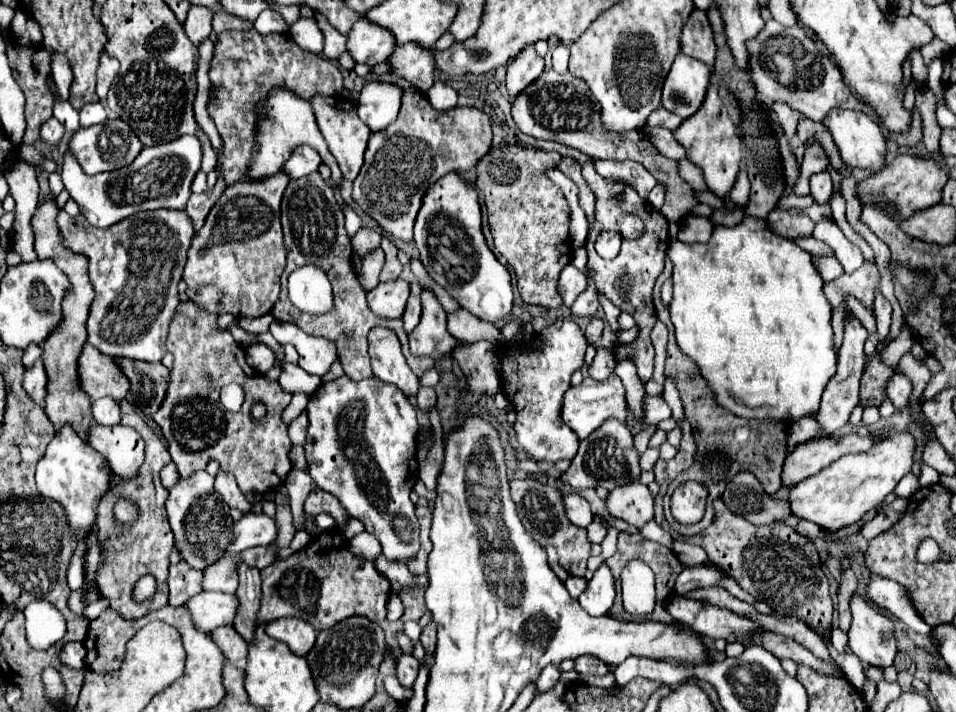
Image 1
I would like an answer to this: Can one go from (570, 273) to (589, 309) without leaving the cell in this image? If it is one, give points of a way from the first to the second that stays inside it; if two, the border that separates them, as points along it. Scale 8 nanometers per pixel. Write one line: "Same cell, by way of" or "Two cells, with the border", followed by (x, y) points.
Two cells, with the border (571, 308), (573, 306), (573, 303), (577, 300), (577, 297), (581, 293), (583, 293), (583, 291), (587, 288), (586, 277), (584, 276), (583, 271)

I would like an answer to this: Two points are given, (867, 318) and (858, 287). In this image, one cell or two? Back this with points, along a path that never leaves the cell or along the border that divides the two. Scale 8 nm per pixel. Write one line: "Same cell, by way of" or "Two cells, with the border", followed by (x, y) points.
Two cells, with the border (857, 321), (850, 306), (848, 306), (847, 296), (852, 295), (856, 297), (863, 307), (874, 312)

